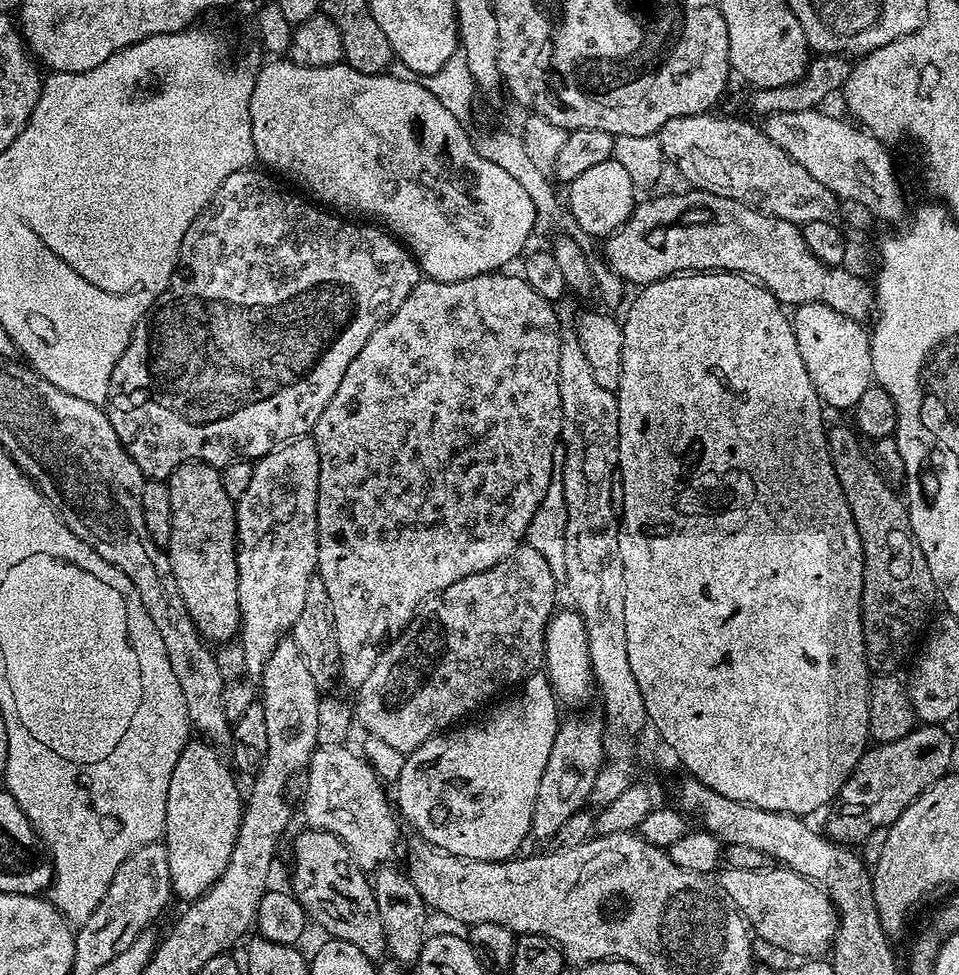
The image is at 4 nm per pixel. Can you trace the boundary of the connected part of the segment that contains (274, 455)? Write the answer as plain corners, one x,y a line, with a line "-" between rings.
311,435
302,436
298,440
289,440
288,443
280,445
280,447
268,452
259,460
255,461
250,484
246,487
246,492
242,494
240,499
235,501
236,506
236,566
238,568
238,606
240,607
240,630
238,633
238,641
242,646
242,655
244,655
245,670
244,676
247,678
237,679
235,682
229,683
225,687
222,694
222,710
226,710
226,718
230,722
234,722
238,718
242,718
242,714
246,714
247,707
257,703
258,684
260,676
263,674
263,666
271,652
274,650
281,637
291,633
294,622
298,622
298,614
302,614
302,602
306,602
306,582
310,582
310,578
317,575
316,555
318,554
318,538
316,537
316,511
318,510
318,470
320,469
320,459
318,458
318,450
316,449
315,439

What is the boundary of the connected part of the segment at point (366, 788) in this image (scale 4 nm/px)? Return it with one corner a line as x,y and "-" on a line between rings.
343,745
316,748
306,767
308,778
304,790
302,810
307,821
306,824
311,829
334,834
350,850
356,864
365,872
372,872
379,865
391,861
388,859
394,852
394,844
398,836
397,817
389,795
387,798
382,788
384,786
380,778
374,774
371,766
364,761
359,753
354,754
347,748

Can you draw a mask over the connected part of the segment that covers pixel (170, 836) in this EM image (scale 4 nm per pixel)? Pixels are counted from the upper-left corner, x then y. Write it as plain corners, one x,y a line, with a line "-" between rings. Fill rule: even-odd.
199,743
185,746
174,774
170,774
162,837
169,856
171,891
184,902
199,899
221,878
234,848
242,813
242,794
240,798
233,769
211,744

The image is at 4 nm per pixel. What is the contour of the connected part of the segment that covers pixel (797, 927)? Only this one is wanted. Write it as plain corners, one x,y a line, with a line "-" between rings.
783,866
772,867
776,868
738,870
725,867
719,873
718,887
759,939
761,936
766,943
784,952
793,952
796,958
823,957
836,938
838,917
832,900
813,880

